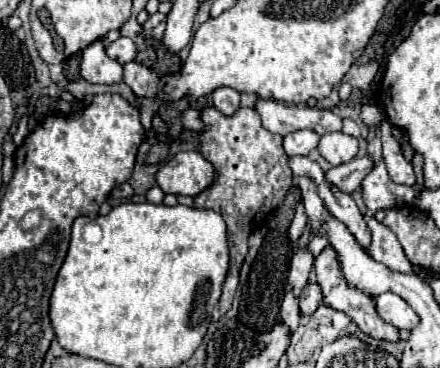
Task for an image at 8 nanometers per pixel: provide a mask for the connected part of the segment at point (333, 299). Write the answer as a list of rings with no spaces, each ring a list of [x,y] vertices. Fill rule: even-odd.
[[[326,247],[316,259],[314,259],[314,271],[316,271],[316,281],[322,289],[322,295],[324,295],[324,305],[326,307],[332,307],[336,311],[342,311],[346,313],[358,327],[362,333],[374,337],[374,339],[384,339],[384,341],[400,341],[400,331],[394,327],[394,325],[388,325],[386,321],[382,321],[376,313],[376,305],[374,305],[374,299],[370,295],[364,295],[362,291],[350,287],[346,283],[346,279],[342,277],[340,273],[340,263],[338,263],[338,257],[336,257],[336,251],[332,247]]]

